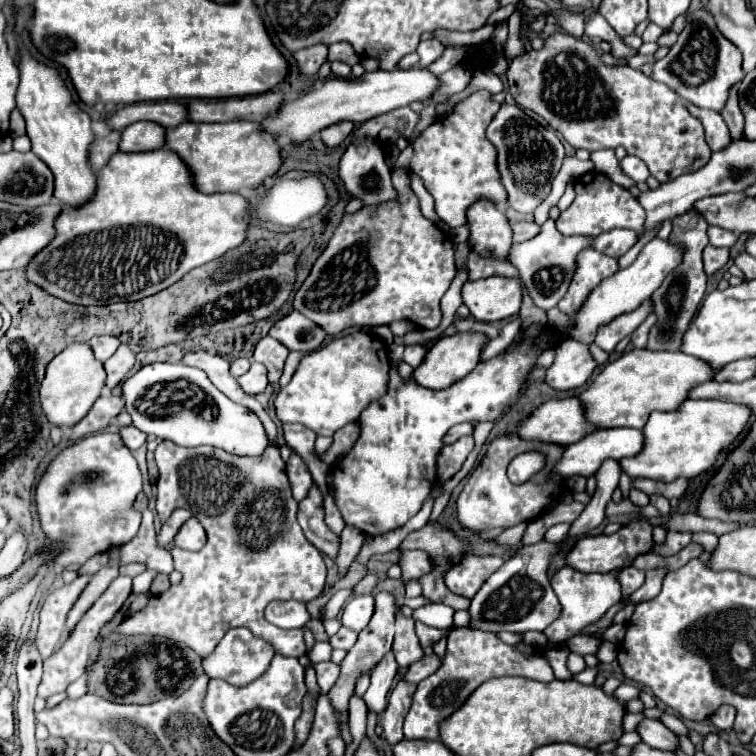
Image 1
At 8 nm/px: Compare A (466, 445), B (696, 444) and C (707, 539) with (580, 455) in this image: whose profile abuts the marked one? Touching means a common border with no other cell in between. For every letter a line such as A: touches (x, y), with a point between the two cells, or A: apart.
A: apart
B: touches (638, 452)
C: apart

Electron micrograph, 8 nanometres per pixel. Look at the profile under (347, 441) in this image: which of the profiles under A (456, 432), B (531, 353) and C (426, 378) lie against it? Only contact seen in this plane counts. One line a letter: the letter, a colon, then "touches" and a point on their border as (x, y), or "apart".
A: apart
B: touches (352, 446)
C: apart

